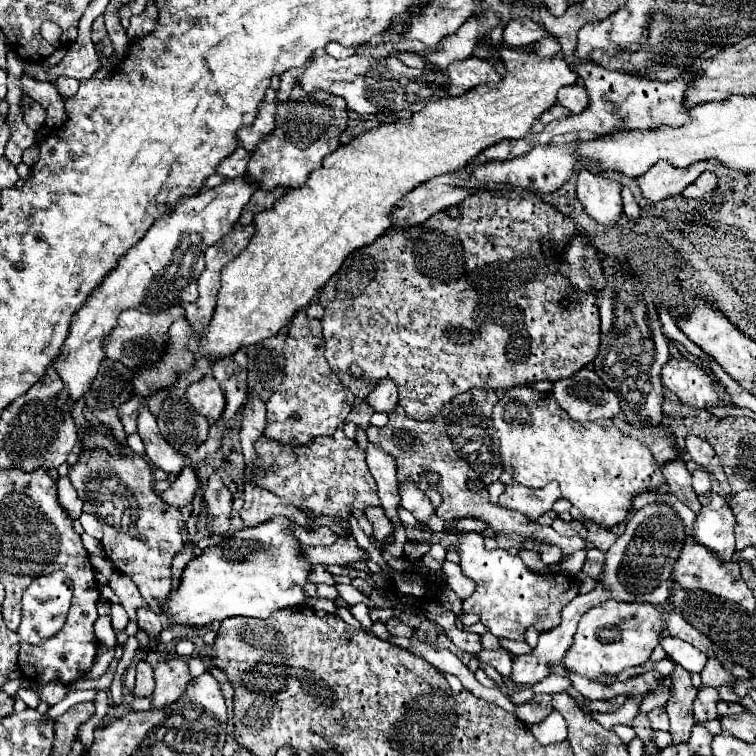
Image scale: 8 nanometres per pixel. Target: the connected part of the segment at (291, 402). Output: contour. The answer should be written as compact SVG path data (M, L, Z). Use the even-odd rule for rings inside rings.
M298 311L292 319L286 343L284 343L284 379L276 393L266 403L268 423L264 437L278 441L280 445L296 445L294 449L310 443L320 435L334 435L340 423L354 405L354 395L342 387L342 381L334 377L330 365L324 359L324 337L318 319L310 319L306 311Z

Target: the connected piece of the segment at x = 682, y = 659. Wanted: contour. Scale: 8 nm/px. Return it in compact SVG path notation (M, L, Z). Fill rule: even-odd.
M664 635L658 643L666 651L668 659L682 665L686 671L690 671L690 673L702 671L702 667L706 663L706 655L702 651L698 651L694 645L680 641L680 639L674 639L674 637L664 637Z

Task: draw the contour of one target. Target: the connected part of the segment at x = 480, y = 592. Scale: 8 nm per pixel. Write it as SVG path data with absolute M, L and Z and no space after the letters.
M450 531L438 533L440 541L454 541L452 549L458 551L462 563L462 573L476 583L472 597L462 603L464 613L476 613L480 623L496 637L524 641L526 627L536 627L538 631L548 631L560 623L560 611L578 595L578 583L574 577L564 573L534 573L530 571L518 555L496 549L486 551L484 539L478 533L450 535Z

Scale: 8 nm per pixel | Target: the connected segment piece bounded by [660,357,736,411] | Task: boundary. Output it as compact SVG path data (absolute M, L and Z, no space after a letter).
M670 359L662 365L662 385L678 395L682 403L694 409L712 409L712 407L736 407L732 395L726 391L724 399L716 391L716 375L708 359L698 359L698 363L682 359Z

